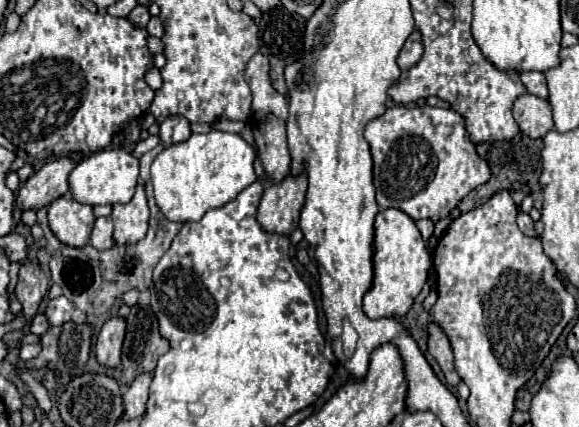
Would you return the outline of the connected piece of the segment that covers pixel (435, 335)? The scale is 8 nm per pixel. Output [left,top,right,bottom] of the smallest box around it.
[428,324,462,386]

